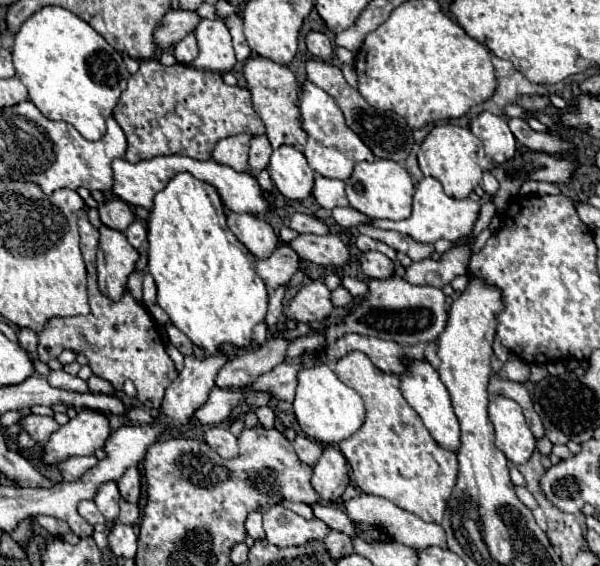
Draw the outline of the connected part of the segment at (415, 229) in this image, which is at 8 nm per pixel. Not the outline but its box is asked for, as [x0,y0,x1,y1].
[370,176,480,242]

